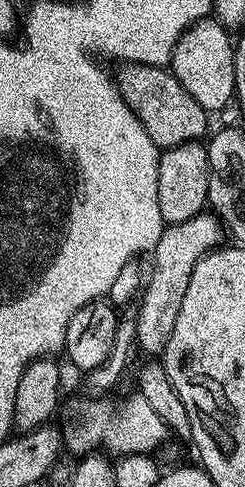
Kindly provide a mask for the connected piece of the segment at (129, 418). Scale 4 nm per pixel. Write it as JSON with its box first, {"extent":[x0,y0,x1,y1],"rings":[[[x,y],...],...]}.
{"extent":[60,395,170,455],"rings":[[[97,395],[94,401],[81,401],[69,413],[65,425],[60,426],[64,448],[76,455],[84,455],[97,450],[104,450],[109,455],[127,453],[156,454],[170,440],[169,428],[155,415],[147,399],[139,395],[125,397],[118,405],[112,405],[108,396]]]}

